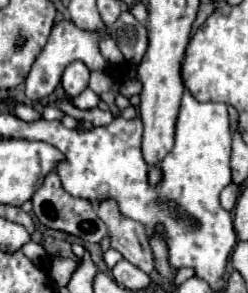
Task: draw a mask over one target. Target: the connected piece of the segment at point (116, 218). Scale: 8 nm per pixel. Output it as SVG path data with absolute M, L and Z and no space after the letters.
M101 202L97 214L109 230L111 248L121 252L125 260L141 268L145 274L151 274L155 268L155 256L149 246L145 228L135 220L121 218L117 202Z

